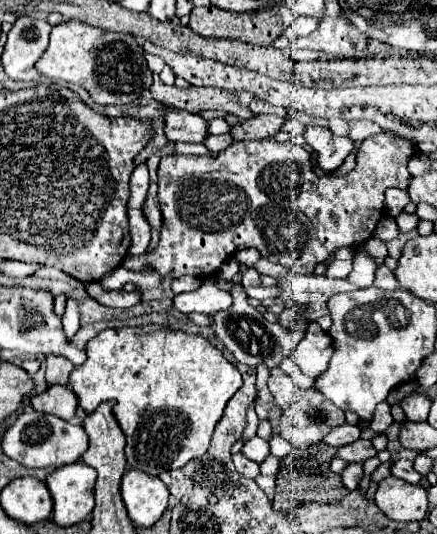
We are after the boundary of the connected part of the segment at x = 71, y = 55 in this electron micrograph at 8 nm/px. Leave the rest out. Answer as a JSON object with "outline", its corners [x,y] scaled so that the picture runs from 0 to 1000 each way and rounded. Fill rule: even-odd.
{"outline":[[[181,39],[135,43],[117,54],[112,84],[80,125],[108,148],[140,148],[185,159],[208,185],[231,197],[300,193],[304,185],[318,185],[323,174],[346,159],[346,133],[309,69],[240,58]]]}

